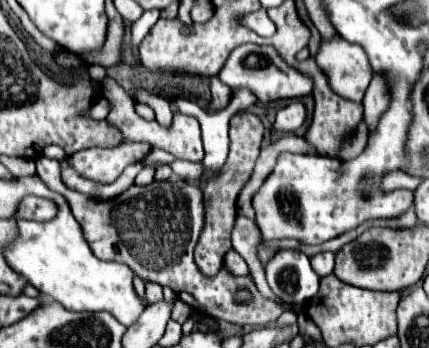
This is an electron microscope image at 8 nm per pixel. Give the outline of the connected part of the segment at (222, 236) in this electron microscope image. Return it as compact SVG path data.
M239 112L231 118L229 136L231 136L231 150L225 166L217 172L205 170L203 176L199 178L199 188L203 192L203 206L205 206L205 226L201 230L201 236L195 248L195 264L205 276L215 276L223 266L225 254L231 250L231 230L237 218L235 200L241 186L249 180L249 174L255 166L261 140L263 140L263 124L253 112Z

